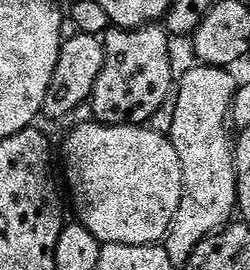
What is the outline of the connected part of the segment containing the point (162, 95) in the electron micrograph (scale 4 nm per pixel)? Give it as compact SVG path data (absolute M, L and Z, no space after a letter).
M162 24L142 25L140 29L112 27L102 34L105 63L101 75L91 92L89 109L95 112L94 120L101 125L146 126L157 107L172 96L171 49L173 44Z

